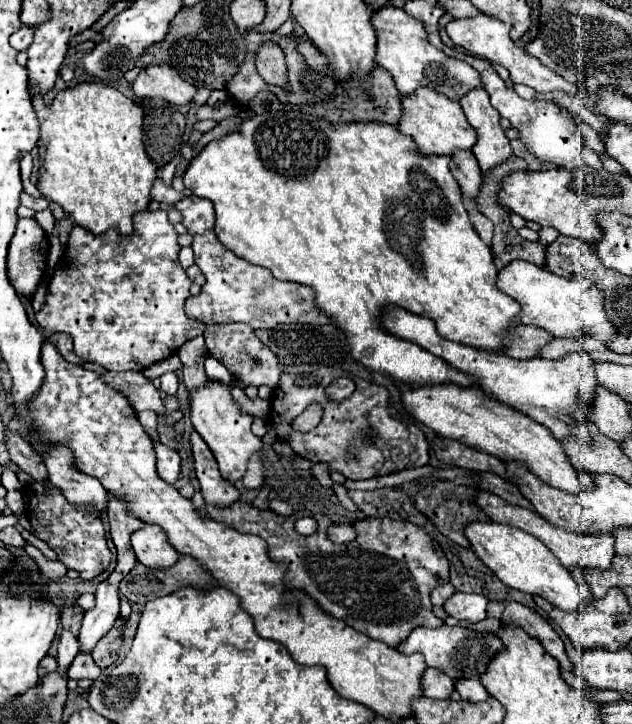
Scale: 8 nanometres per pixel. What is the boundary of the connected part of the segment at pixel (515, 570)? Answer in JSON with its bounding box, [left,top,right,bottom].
[465,522,591,612]

